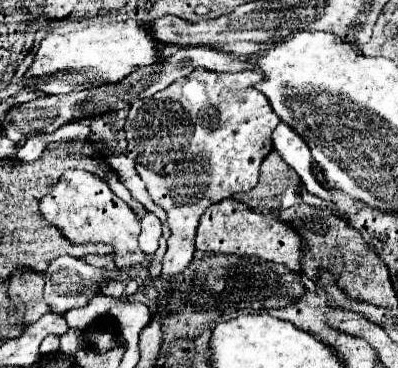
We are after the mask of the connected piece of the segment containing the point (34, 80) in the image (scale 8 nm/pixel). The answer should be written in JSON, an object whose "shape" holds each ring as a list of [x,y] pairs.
{"shape":[[[139,20],[105,26],[83,24],[79,30],[71,30],[67,34],[49,32],[41,42],[23,84],[31,90],[41,90],[47,94],[69,94],[73,90],[87,90],[91,86],[115,84],[143,66],[161,62],[159,46],[161,42],[151,34],[149,26]]]}

